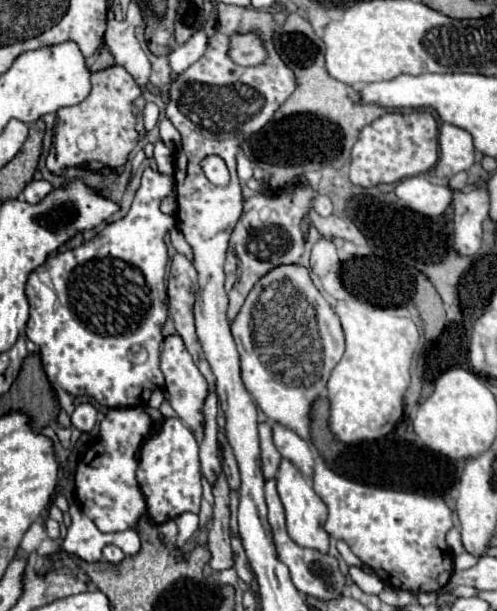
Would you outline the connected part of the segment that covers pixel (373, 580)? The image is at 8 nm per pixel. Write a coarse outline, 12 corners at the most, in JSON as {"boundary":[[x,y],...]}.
{"boundary":[[349,569],[349,577],[365,591],[379,593],[383,583],[377,575]]}

